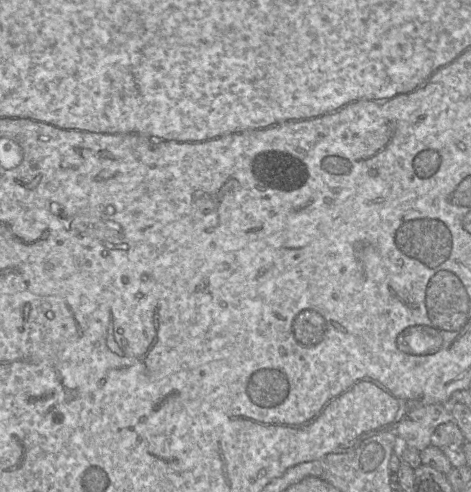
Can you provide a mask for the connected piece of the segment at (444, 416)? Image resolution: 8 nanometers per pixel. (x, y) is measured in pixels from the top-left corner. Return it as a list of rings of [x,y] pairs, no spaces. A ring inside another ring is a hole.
[[[428,405],[416,409],[409,413],[395,428],[395,434],[404,440],[407,448],[414,448],[417,451],[431,446],[431,436],[436,428],[452,420],[450,406],[448,405]]]

